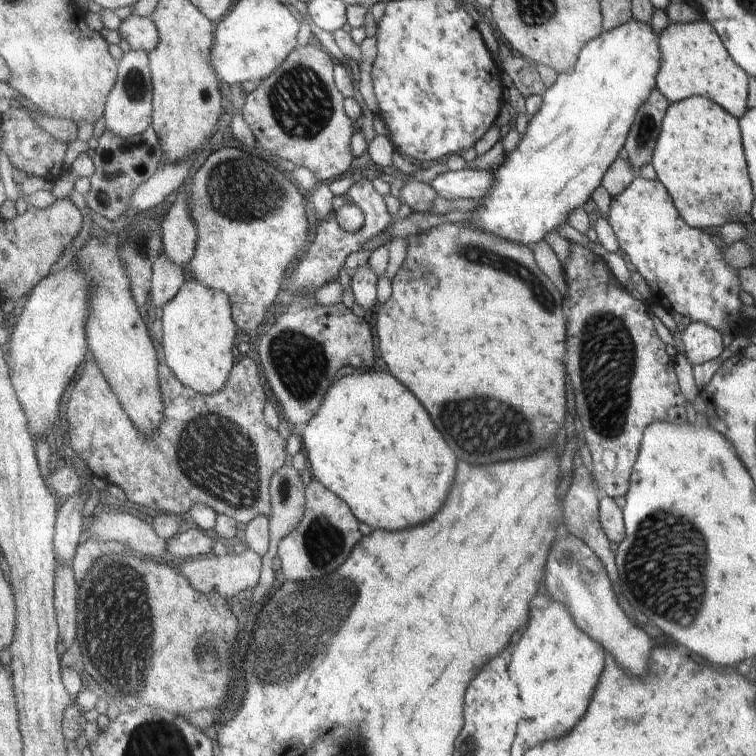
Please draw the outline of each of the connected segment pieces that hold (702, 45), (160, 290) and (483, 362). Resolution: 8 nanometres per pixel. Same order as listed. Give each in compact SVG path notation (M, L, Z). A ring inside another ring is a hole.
M700 17L695 22L669 23L658 34L657 43L661 64L655 74L655 87L669 103L700 96L708 98L736 119L745 114L750 77L729 58L707 21Z
M165 252L153 260L152 303L155 307L169 304L185 284L185 272L173 264Z
M443 222L416 235L409 235L408 253L403 266L393 278L392 294L388 301L381 304L377 314L376 333L379 336L379 348L382 358L395 378L399 379L418 399L431 410L431 418L435 418L435 426L447 434L447 442L459 460L469 462L473 466L487 466L493 462L507 462L517 458L533 456L537 450L551 446L553 436L563 426L565 420L565 370L563 370L563 312L561 310L562 296L553 283L539 268L532 252L523 246L497 236L491 236L477 228L475 222Z

